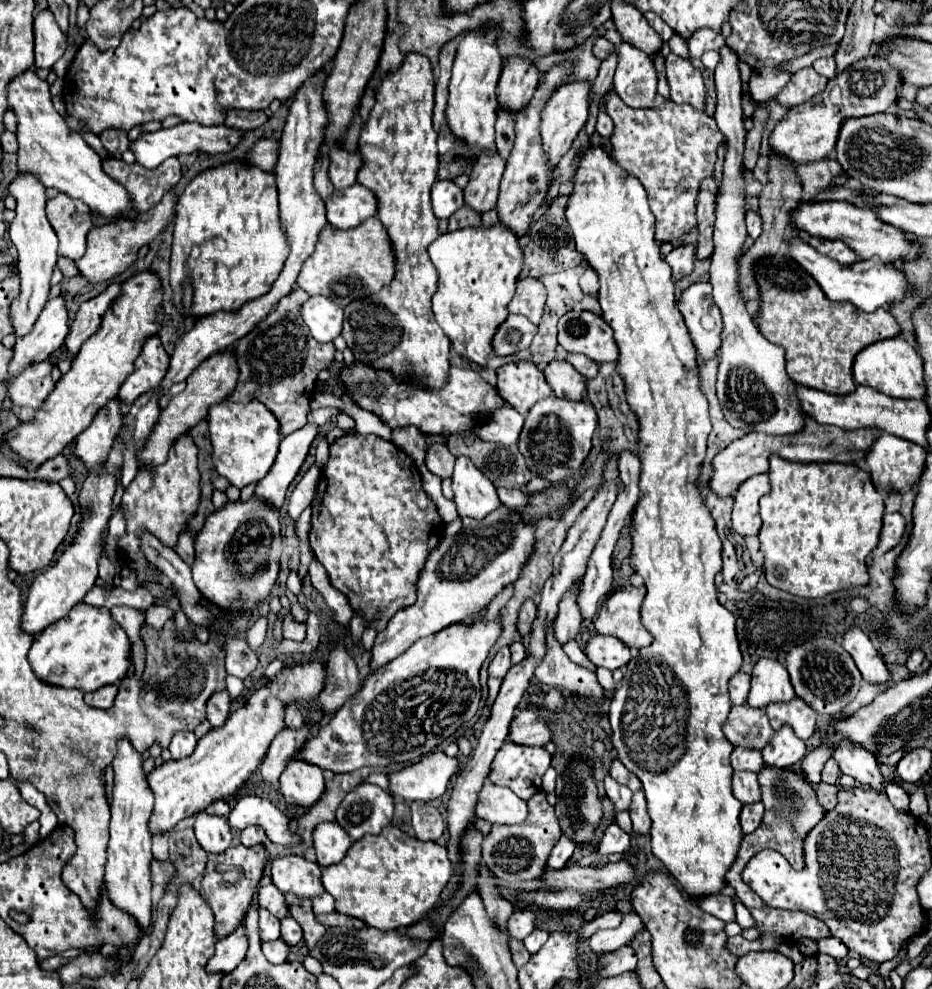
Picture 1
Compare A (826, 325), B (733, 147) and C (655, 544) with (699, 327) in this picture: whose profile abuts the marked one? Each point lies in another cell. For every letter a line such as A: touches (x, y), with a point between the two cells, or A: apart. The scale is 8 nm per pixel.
A: apart
B: touches (719, 313)
C: touches (687, 329)

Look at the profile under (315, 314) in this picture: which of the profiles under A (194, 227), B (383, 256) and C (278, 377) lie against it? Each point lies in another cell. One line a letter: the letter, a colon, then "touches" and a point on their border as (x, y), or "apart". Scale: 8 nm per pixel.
A: apart
B: touches (327, 297)
C: touches (307, 325)

